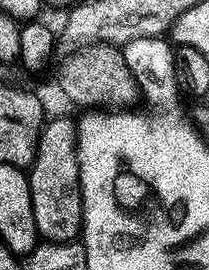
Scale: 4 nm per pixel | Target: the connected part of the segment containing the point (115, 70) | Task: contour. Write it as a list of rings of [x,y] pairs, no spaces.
[[[95,42],[72,50],[57,71],[57,85],[64,97],[87,111],[121,111],[140,98],[139,87],[129,71],[120,46]]]

